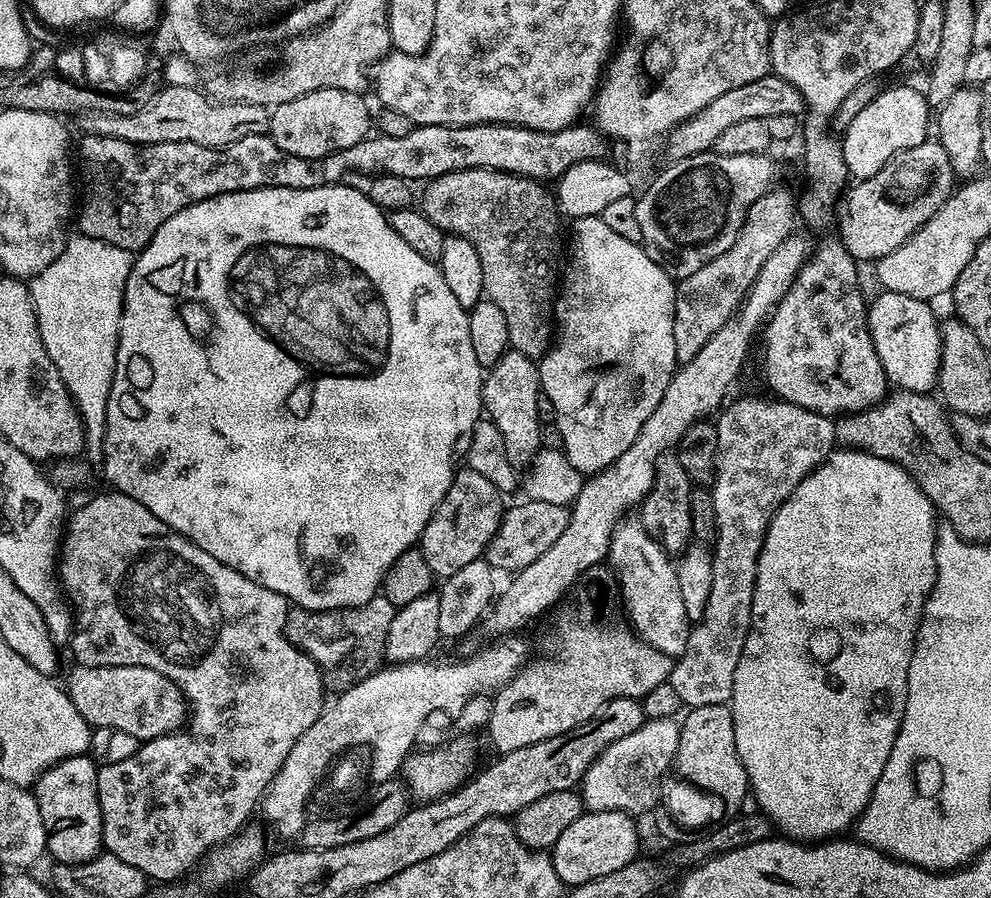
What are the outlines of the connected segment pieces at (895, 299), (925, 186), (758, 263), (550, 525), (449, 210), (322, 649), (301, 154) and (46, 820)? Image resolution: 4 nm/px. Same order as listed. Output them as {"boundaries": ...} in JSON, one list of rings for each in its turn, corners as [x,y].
{"boundaries":[[[[881,291],[879,295],[873,304],[871,301],[867,305],[868,329],[889,385],[899,390],[931,393],[940,378],[941,321],[932,313],[933,305],[910,298],[910,294]]],[[[936,138],[902,150],[893,160],[886,162],[878,174],[856,180],[841,195],[838,205],[839,243],[858,262],[880,260],[898,250],[906,238],[913,236],[948,201],[957,180],[950,158]]],[[[773,187],[758,202],[754,202],[734,246],[730,246],[726,254],[714,258],[714,262],[698,270],[698,274],[690,274],[685,280],[679,281],[678,307],[674,314],[674,354],[677,365],[689,364],[694,354],[698,354],[698,350],[702,350],[702,346],[706,346],[706,342],[710,342],[710,338],[714,338],[714,334],[726,326],[748,295],[766,258],[770,258],[770,254],[782,246],[787,236],[793,235],[792,223],[798,220],[798,200],[780,187]]],[[[521,499],[521,504],[516,504],[507,509],[500,517],[500,525],[490,538],[486,546],[483,559],[488,561],[489,566],[497,573],[515,574],[522,571],[534,558],[542,558],[568,525],[569,509],[563,504],[551,504],[550,502],[538,502],[537,500]]],[[[468,168],[460,169],[457,172],[444,173],[436,176],[434,179],[427,181],[423,185],[424,197],[419,197],[418,207],[421,212],[426,214],[426,218],[430,218],[430,222],[434,222],[434,226],[438,226],[447,235],[461,236],[466,238],[466,242],[470,242],[470,246],[474,246],[474,250],[478,250],[478,259],[482,262],[482,282],[484,283],[484,295],[487,299],[494,302],[494,306],[498,306],[498,310],[502,310],[502,315],[506,317],[506,330],[508,331],[508,342],[511,351],[518,354],[526,354],[530,359],[539,361],[540,357],[548,351],[554,340],[554,313],[556,311],[556,298],[558,295],[558,285],[562,280],[562,260],[560,264],[560,255],[566,252],[566,232],[560,229],[560,220],[562,221],[562,213],[556,203],[556,197],[551,191],[544,189],[545,185],[539,180],[529,179],[526,176],[513,175],[510,172],[500,172],[490,168]]],[[[382,594],[362,606],[331,608],[315,612],[309,608],[289,607],[284,632],[298,650],[302,650],[325,673],[336,672],[352,660],[353,681],[364,680],[380,671],[385,663],[384,645],[388,642],[390,622],[394,622],[396,605]]],[[[333,88],[307,92],[302,94],[302,98],[282,102],[271,109],[268,132],[278,150],[286,150],[286,154],[294,154],[298,158],[317,160],[326,154],[346,150],[369,135],[370,114],[368,118],[368,104],[364,98],[359,92]]],[[[88,754],[71,756],[58,762],[53,768],[47,768],[34,785],[36,810],[42,814],[42,822],[48,835],[47,855],[57,864],[81,864],[92,860],[101,851],[104,835],[102,834],[102,814],[96,789],[97,763]]]]}

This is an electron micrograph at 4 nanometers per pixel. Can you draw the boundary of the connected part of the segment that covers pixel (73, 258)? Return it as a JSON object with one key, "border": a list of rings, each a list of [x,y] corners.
{"border":[[[79,234],[73,236],[73,240],[71,237],[65,243],[62,254],[58,254],[58,258],[54,258],[54,262],[46,266],[46,270],[31,277],[30,291],[32,305],[36,308],[40,337],[46,346],[46,354],[50,354],[66,390],[72,395],[72,401],[76,404],[76,413],[80,415],[80,423],[84,426],[87,451],[99,453],[104,442],[106,406],[116,369],[120,319],[124,313],[124,287],[130,278],[134,256],[133,253],[122,250],[122,246],[114,246],[98,238]]]}

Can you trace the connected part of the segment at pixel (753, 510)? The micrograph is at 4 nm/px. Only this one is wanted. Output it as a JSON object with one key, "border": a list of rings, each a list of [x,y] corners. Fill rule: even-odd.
{"border":[[[779,398],[767,399],[736,400],[714,420],[718,430],[716,480],[710,485],[717,535],[712,557],[714,586],[710,586],[704,617],[691,625],[686,650],[673,663],[670,677],[681,705],[689,709],[731,701],[734,672],[752,621],[756,571],[766,530],[782,502],[837,447],[836,425],[829,417]]]}

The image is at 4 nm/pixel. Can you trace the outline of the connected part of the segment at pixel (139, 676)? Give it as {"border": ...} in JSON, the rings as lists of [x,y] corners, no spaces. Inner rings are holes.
{"border":[[[72,666],[66,691],[74,710],[78,710],[93,729],[113,727],[132,734],[140,742],[181,731],[190,716],[190,705],[184,699],[184,691],[170,682],[170,678],[158,674],[158,670],[146,666]]]}

